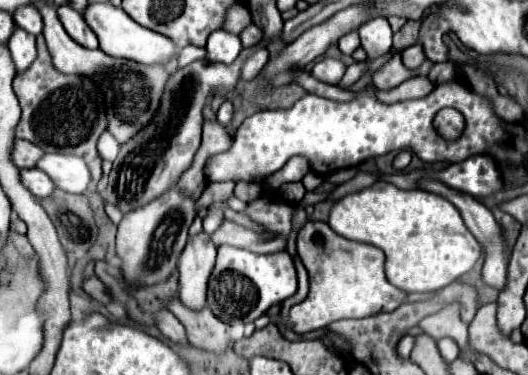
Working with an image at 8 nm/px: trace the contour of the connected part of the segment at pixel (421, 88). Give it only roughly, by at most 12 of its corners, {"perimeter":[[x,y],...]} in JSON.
{"perimeter":[[412,77],[388,91],[374,89],[380,103],[426,97],[434,89],[428,77]]}

